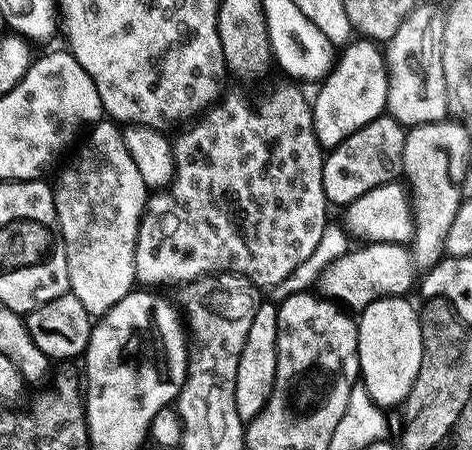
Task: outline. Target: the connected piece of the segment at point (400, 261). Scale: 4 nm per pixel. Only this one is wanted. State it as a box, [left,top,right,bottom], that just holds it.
[322,243,420,309]

